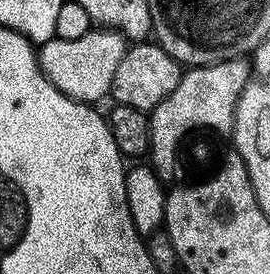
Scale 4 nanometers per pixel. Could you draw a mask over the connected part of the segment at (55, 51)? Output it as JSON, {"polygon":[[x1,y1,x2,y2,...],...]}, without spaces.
{"polygon":[[92,29,85,37,76,37,74,41,58,37,42,44,38,48,37,58,43,75,61,93,78,103,98,104,98,99,107,99,113,85,113,73,117,73,117,65,121,65,121,57,125,57,129,43,117,31,110,29]]}

